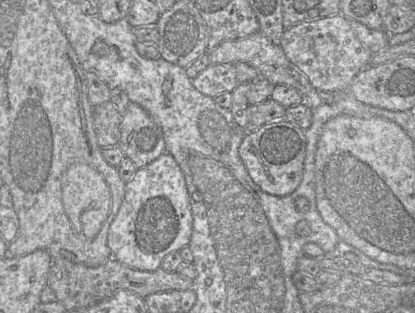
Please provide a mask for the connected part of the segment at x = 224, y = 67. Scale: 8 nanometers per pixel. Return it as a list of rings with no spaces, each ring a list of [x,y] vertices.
[[[232,63],[209,65],[195,78],[193,86],[202,94],[214,98],[223,93],[231,93],[238,84]]]

